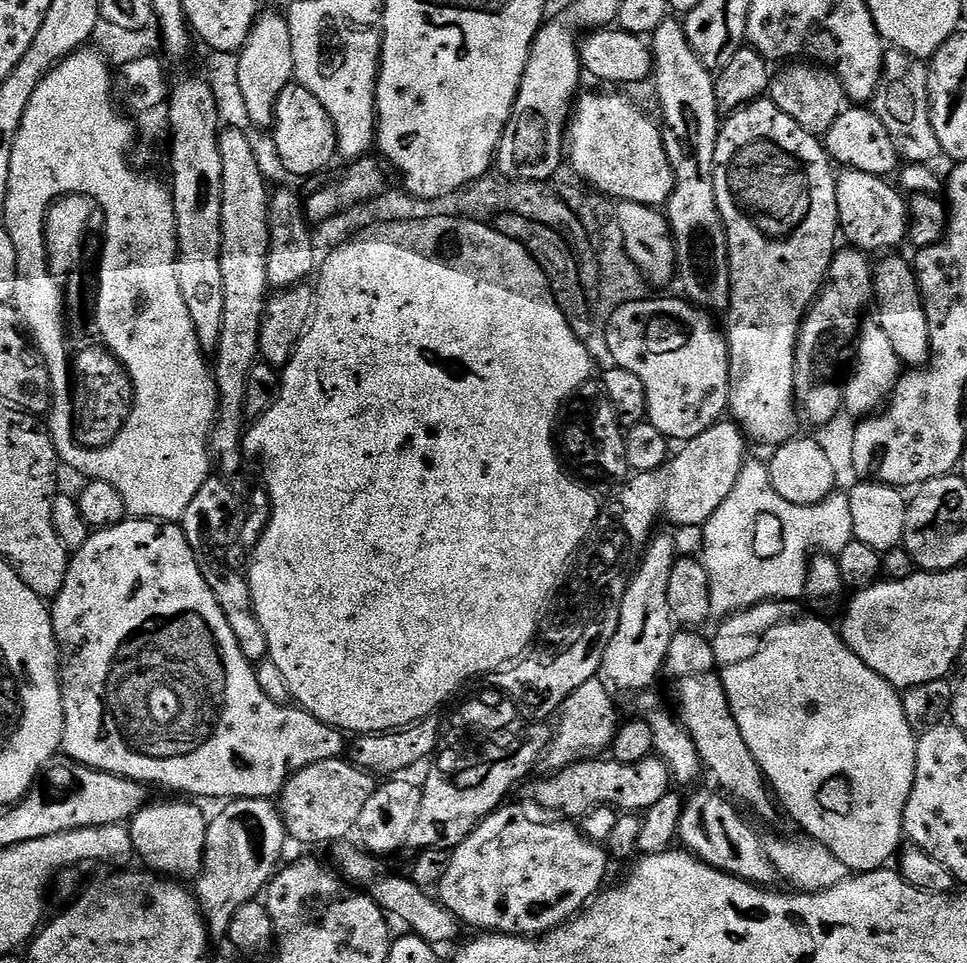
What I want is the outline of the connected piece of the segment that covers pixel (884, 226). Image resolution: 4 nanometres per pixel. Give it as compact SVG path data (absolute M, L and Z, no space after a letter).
M853 168L841 171L836 178L836 201L843 239L845 236L852 243L849 245L868 254L880 252L883 248L899 249L896 247L909 239L908 205L905 197L888 183L883 176L866 174Z

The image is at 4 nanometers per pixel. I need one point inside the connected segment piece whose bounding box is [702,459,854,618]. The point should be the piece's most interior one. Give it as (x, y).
(757, 547)

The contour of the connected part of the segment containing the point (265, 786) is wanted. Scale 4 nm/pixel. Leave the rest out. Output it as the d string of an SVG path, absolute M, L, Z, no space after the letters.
M126 518L120 524L93 531L87 542L75 549L74 555L69 559L66 582L60 595L55 597L54 608L52 625L56 628L56 646L60 650L60 689L64 711L62 752L67 759L76 760L100 772L137 780L145 786L161 784L164 788L174 788L178 791L175 793L187 794L192 798L213 796L219 802L228 802L279 797L284 784L296 772L315 763L325 762L326 759L345 755L346 736L340 729L331 728L299 706L281 706L262 694L253 661L242 654L238 638L234 638L234 630L230 630L230 622L226 622L226 614L219 605L218 598L213 594L206 578L202 578L194 550L190 550L190 542L179 523Z

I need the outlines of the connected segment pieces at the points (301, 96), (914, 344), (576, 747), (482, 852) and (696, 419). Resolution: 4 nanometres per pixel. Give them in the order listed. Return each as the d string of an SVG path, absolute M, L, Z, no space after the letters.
M290 83L282 90L270 135L276 143L276 156L281 166L292 176L312 176L322 171L332 159L337 159L336 127L330 114L326 114L322 102L318 102L310 90L298 83Z
M892 254L889 260L884 260L874 272L874 304L880 307L878 323L882 330L886 330L886 338L890 338L890 343L894 345L894 354L898 354L901 365L923 366L928 363L928 353L930 352L930 326L928 325L928 311L924 309L924 298L922 295L922 284L918 279L913 265L908 264L902 257Z
M598 678L588 681L579 686L578 690L574 690L558 712L560 725L555 725L552 743L548 745L548 750L542 757L543 767L548 767L548 770L559 770L568 767L570 764L579 764L582 760L599 757L603 753L600 751L603 748L605 751L616 736L618 727L616 708L618 709L617 701L612 699L612 695L608 693L606 686L602 686L602 682Z
M508 807L497 808L457 848L451 849L448 868L438 885L438 899L467 927L469 924L476 928L472 930L535 938L571 920L605 887L610 856L567 819L556 818L553 824L539 824L528 820L522 809Z
M687 299L652 300L626 302L607 317L608 329L604 340L608 343L611 363L622 370L630 370L642 382L648 403L647 423L654 426L669 442L687 442L698 438L710 426L728 412L728 391L730 390L730 366L728 365L728 341L725 333L716 329L711 315L703 308L697 308Z

